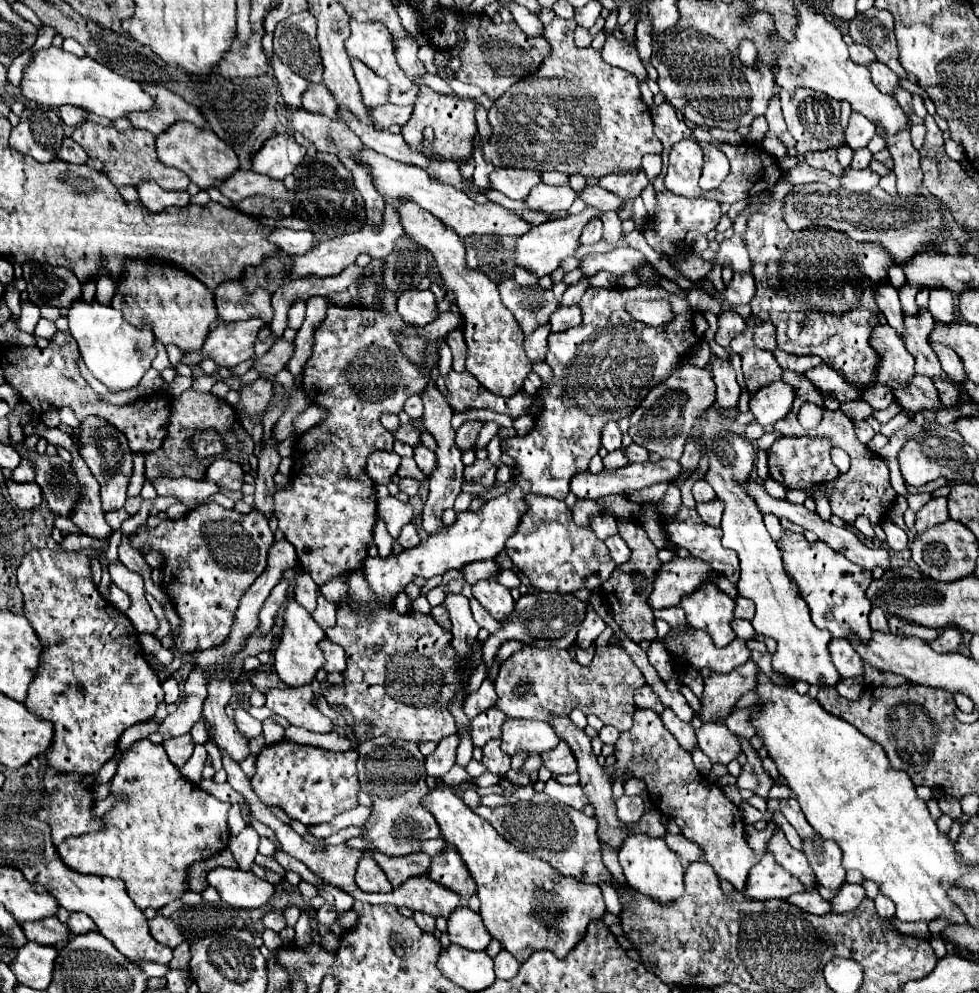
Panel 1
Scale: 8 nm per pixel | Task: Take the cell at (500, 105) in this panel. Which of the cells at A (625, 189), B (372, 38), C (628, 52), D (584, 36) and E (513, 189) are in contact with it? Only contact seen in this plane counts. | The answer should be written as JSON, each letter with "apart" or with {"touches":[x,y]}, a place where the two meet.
{"A":{"touches":[619,171]},"B":"apart","C":{"touches":[619,67]},"D":{"touches":[574,41]},"E":{"touches":[518,168]}}

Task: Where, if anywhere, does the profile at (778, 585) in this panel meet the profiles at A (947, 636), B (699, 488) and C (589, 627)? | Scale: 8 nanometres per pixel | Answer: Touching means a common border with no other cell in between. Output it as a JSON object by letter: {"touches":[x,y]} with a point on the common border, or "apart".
{"A":"apart","B":{"touches":[711,487]},"C":"apart"}

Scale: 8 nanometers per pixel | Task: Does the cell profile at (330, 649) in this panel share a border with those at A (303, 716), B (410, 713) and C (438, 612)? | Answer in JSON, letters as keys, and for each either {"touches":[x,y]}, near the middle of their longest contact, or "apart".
{"A":"apart","B":{"touches":[343,651]},"C":"apart"}

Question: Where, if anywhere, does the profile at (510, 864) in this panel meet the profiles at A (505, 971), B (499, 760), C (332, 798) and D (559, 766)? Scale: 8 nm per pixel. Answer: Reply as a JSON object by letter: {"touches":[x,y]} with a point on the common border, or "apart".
{"A":{"touches":[513,955]},"B":"apart","C":"apart","D":"apart"}

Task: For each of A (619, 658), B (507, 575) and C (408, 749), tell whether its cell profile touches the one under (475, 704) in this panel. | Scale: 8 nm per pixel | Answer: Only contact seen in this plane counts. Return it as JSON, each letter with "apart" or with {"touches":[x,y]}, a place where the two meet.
{"A":{"touches":[495,694]},"B":"apart","C":"apart"}

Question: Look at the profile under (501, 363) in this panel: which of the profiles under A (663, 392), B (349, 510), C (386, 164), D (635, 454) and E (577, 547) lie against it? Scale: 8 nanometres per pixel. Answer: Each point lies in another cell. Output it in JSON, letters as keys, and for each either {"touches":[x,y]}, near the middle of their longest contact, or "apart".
{"A":"apart","B":{"touches":[462,319]},"C":{"touches":[428,212]},"D":"apart","E":"apart"}

